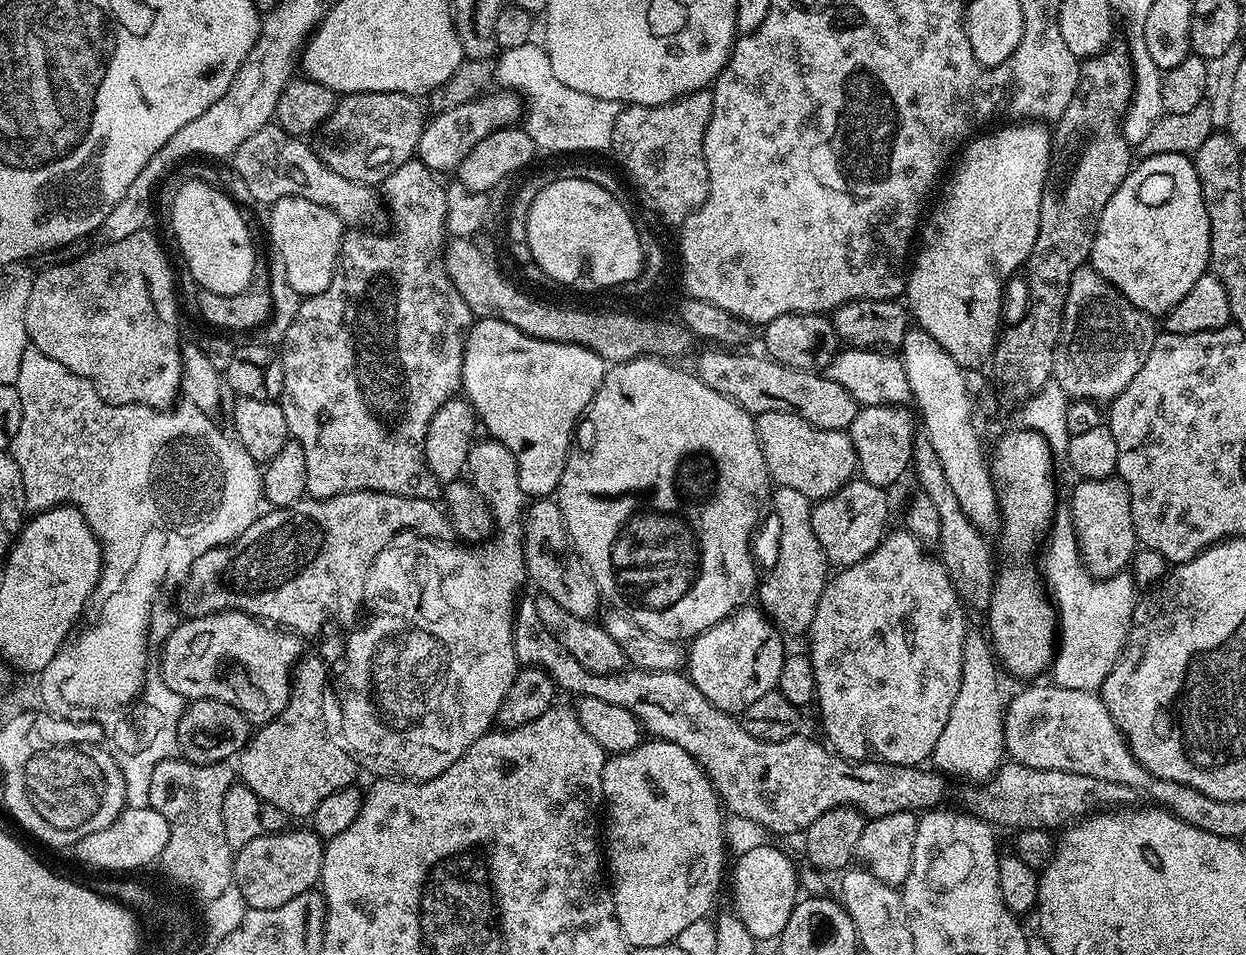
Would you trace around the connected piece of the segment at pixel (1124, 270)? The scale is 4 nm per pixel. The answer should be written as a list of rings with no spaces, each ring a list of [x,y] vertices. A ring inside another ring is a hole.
[[[1182,153],[1154,154],[1143,157],[1129,171],[1122,186],[1114,190],[1110,202],[1106,202],[1106,210],[1102,210],[1096,227],[1090,266],[1130,298],[1138,310],[1153,318],[1163,318],[1170,309],[1178,306],[1178,302],[1182,302],[1182,298],[1186,298],[1186,294],[1190,294],[1190,286],[1209,271],[1209,250],[1210,222],[1195,163]]]

